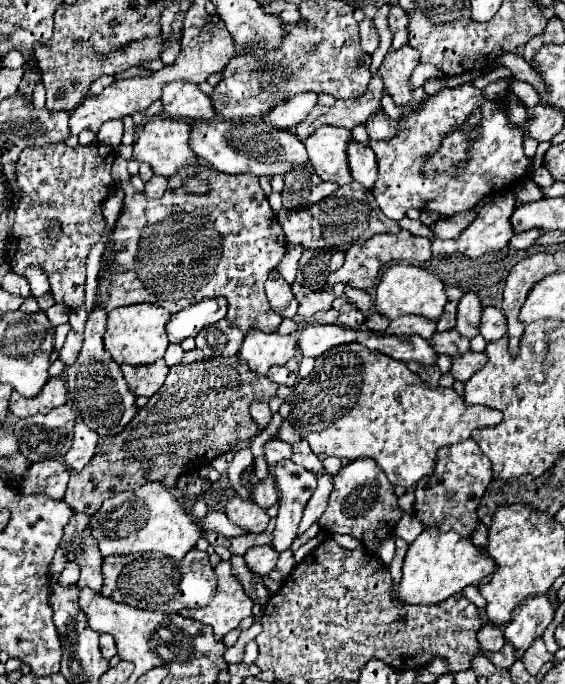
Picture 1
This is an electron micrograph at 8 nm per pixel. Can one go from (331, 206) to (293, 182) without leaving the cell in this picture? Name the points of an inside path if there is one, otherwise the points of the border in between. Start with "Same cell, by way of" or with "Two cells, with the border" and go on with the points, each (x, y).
Two cells, with the border (283, 208), (290, 211), (299, 211), (312, 207), (312, 205), (316, 205), (322, 199), (335, 193), (339, 186)

